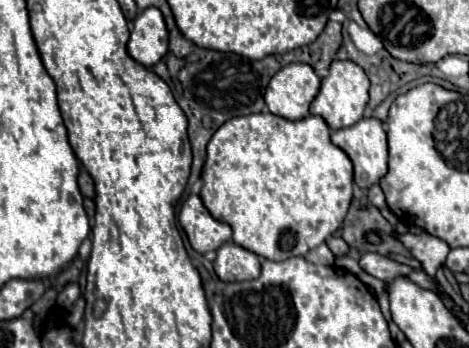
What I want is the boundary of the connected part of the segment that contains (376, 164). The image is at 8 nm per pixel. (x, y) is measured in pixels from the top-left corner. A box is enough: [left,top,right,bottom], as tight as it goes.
[332,118,388,190]

